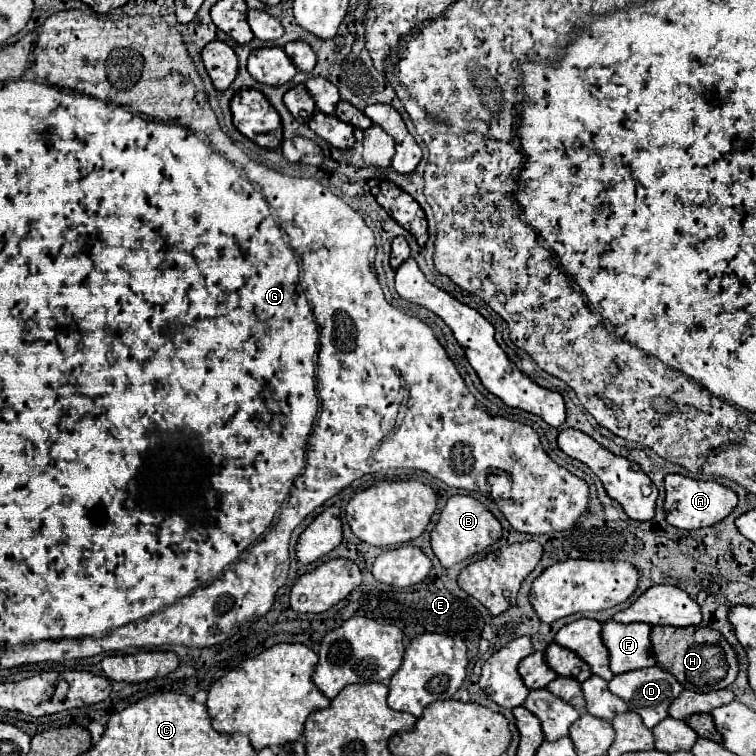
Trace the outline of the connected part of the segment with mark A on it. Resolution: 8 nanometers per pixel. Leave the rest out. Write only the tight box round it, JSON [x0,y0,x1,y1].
[664,473,738,531]

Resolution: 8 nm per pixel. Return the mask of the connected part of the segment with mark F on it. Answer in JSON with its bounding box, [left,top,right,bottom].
[602,623,656,675]

